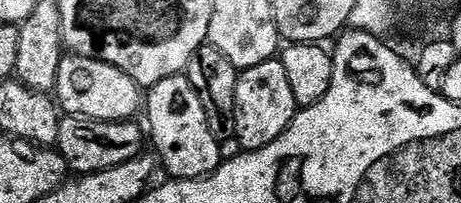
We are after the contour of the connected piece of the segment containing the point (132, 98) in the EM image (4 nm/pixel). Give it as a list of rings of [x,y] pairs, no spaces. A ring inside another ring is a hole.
[[[63,56],[57,93],[61,112],[71,117],[87,117],[89,121],[129,121],[140,113],[140,87],[124,71],[96,59]]]

